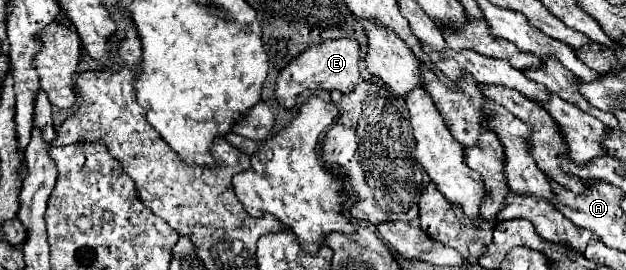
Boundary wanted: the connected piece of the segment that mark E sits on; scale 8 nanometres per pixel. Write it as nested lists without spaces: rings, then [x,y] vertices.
[[[334,39],[334,41],[324,41],[324,43],[308,47],[280,71],[280,75],[276,79],[276,91],[274,91],[276,101],[284,109],[294,109],[296,97],[306,91],[318,91],[318,89],[324,89],[324,91],[338,89],[340,93],[352,91],[354,85],[360,81],[358,51],[360,51],[360,47],[354,39]]]

